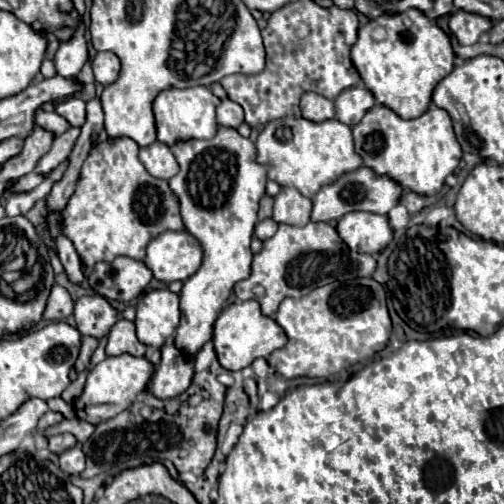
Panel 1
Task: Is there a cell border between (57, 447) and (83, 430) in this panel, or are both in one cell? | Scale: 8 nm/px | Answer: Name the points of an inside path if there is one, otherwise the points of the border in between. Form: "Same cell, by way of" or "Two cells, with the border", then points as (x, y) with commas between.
Two cells, with the border (49, 438), (60, 433), (72, 433), (72, 435), (74, 435), (74, 437), (76, 437), (76, 439), (79, 441), (79, 444)

